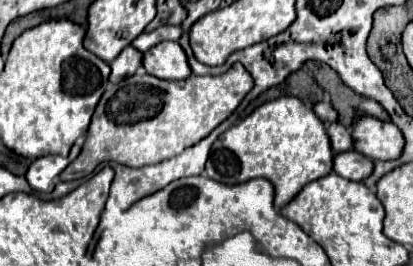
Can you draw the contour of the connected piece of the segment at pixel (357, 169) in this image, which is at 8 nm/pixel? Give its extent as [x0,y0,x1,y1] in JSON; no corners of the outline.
[333,150,373,180]

